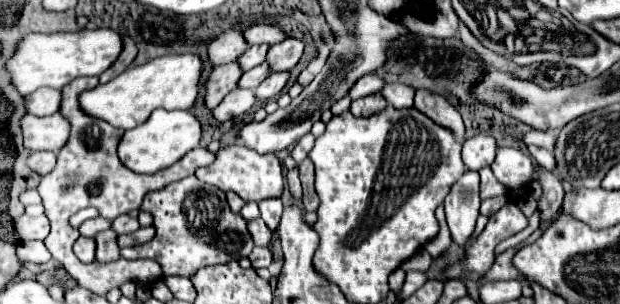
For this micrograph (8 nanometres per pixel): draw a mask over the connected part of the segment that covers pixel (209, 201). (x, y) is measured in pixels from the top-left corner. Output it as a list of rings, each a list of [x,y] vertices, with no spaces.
[[[195,176],[173,182],[163,190],[147,192],[141,208],[153,214],[157,234],[147,244],[123,248],[121,256],[127,260],[153,258],[163,266],[165,276],[179,274],[191,278],[199,268],[247,258],[255,246],[247,230],[247,222],[241,214],[233,214],[229,210],[225,192],[209,188]]]

